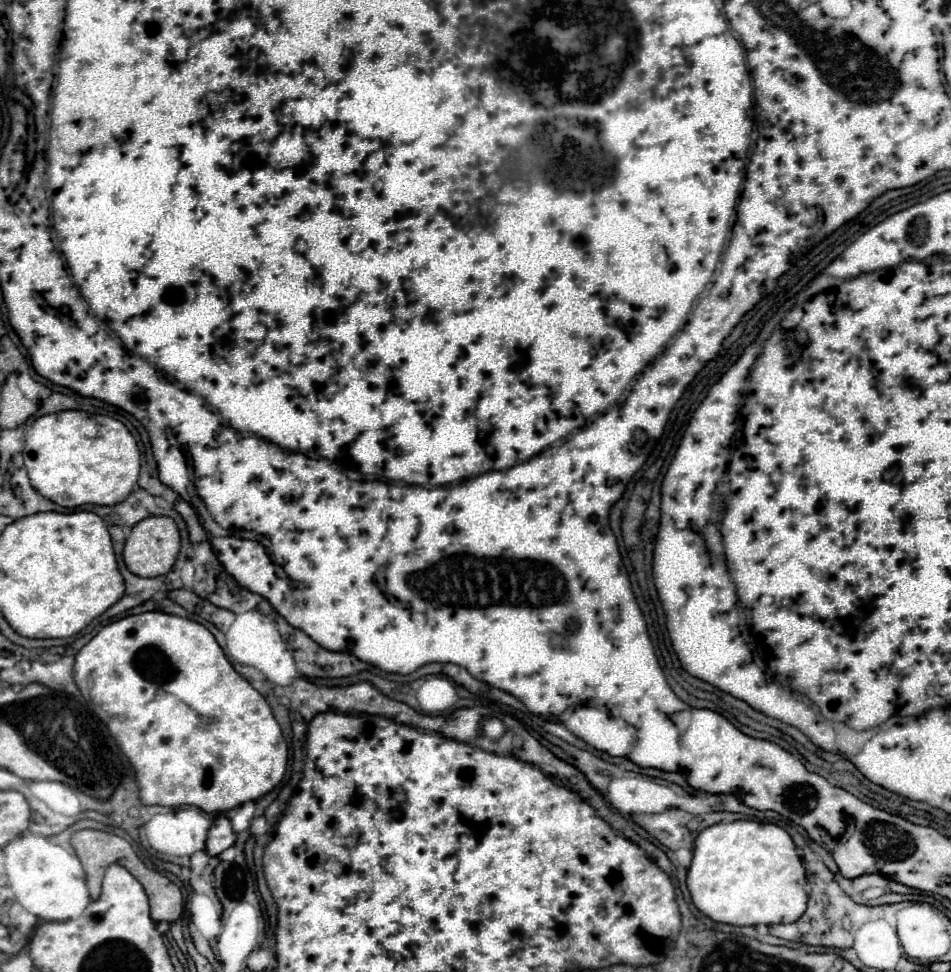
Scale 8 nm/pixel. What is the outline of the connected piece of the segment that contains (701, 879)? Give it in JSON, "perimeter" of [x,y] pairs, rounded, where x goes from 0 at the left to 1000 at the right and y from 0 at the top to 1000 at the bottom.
{"perimeter":[[[774,844],[774,846],[757,846],[738,854],[732,862],[730,883],[723,893],[721,903],[726,922],[730,932],[749,944],[751,949],[761,949],[770,953],[795,953],[795,951],[822,951],[822,949],[837,949],[848,938],[850,918],[848,918],[848,897],[843,883],[837,877],[837,870],[831,858],[810,846],[789,846],[789,844]]]}

